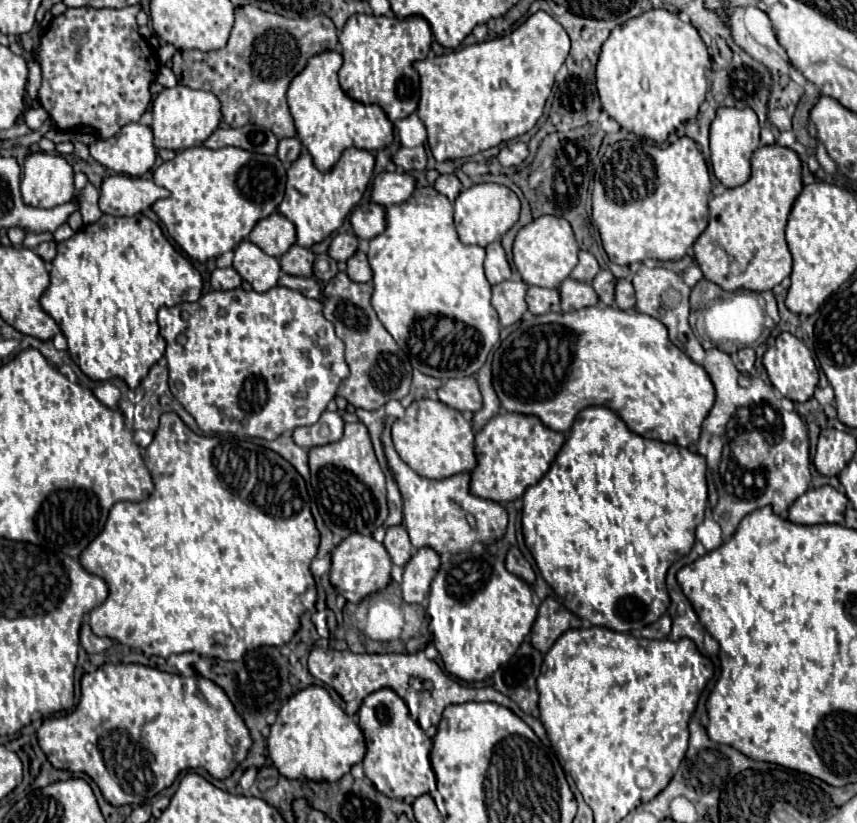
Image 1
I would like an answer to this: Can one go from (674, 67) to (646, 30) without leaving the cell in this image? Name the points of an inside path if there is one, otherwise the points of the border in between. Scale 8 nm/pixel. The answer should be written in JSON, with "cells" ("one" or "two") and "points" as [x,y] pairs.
{"cells":"one","points":[[655,74]]}

